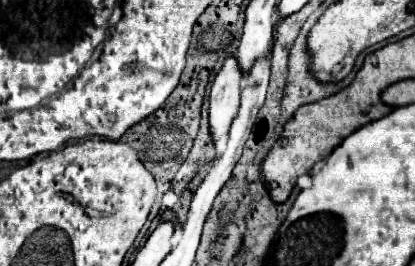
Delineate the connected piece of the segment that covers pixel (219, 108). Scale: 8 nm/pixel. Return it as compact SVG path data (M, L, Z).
M228 58L212 82L210 92L210 136L214 146L226 146L232 116L240 106L240 70L236 58Z

